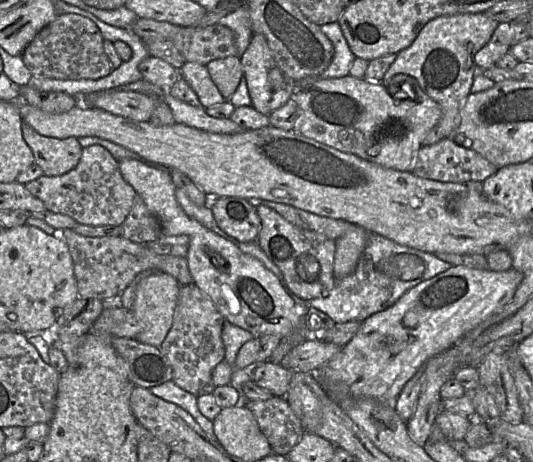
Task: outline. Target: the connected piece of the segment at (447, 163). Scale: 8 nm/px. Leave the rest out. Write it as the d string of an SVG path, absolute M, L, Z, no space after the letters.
M446 137L436 144L420 148L412 173L424 179L466 184L469 181L483 182L496 171L497 168L482 155Z

